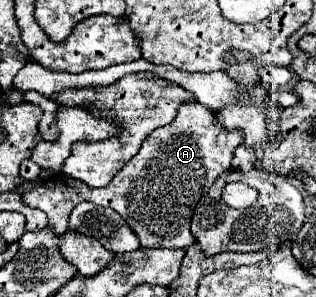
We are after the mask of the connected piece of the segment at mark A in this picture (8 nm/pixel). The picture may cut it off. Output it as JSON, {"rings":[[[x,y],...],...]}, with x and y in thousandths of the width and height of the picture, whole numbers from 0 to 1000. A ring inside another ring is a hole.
{"rings":[[[579,343],[554,404],[484,438],[484,451],[459,465],[440,519],[351,606],[345,626],[288,633],[193,579],[79,646],[73,687],[136,707],[155,727],[155,768],[180,795],[206,788],[225,707],[250,680],[282,673],[377,714],[408,768],[434,781],[453,835],[592,835],[617,815],[598,781],[611,700],[680,599],[731,566],[737,512],[763,478],[769,444],[706,431],[674,370],[630,343]]]}

